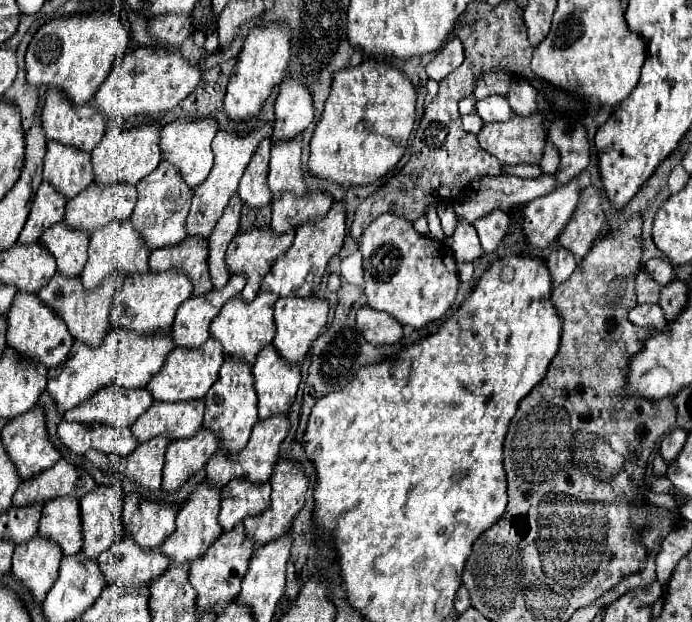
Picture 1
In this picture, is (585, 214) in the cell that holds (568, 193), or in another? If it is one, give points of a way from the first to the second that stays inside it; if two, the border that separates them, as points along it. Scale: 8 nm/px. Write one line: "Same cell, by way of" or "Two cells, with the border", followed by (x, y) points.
Two cells, with the border (556, 244), (557, 238), (562, 234), (564, 227), (573, 217), (582, 190)

